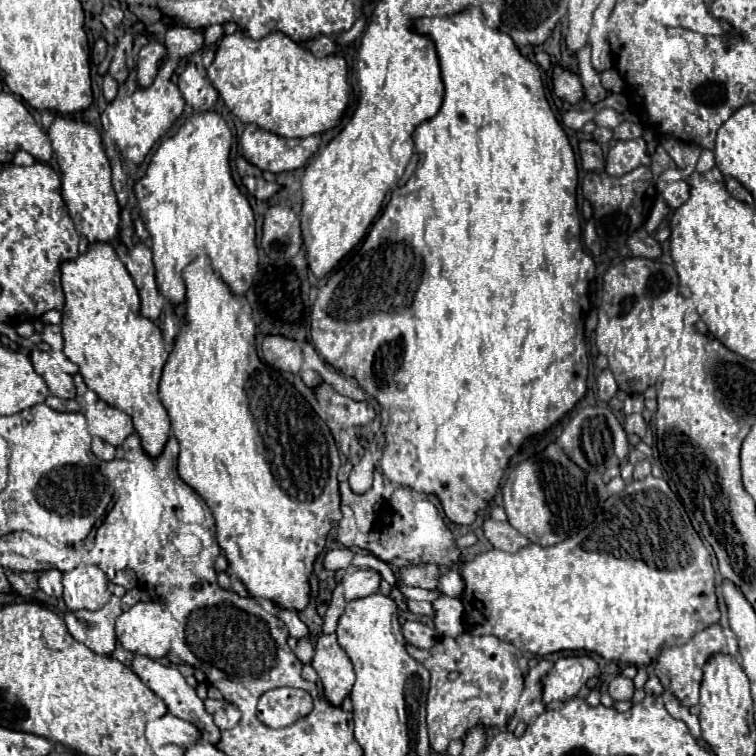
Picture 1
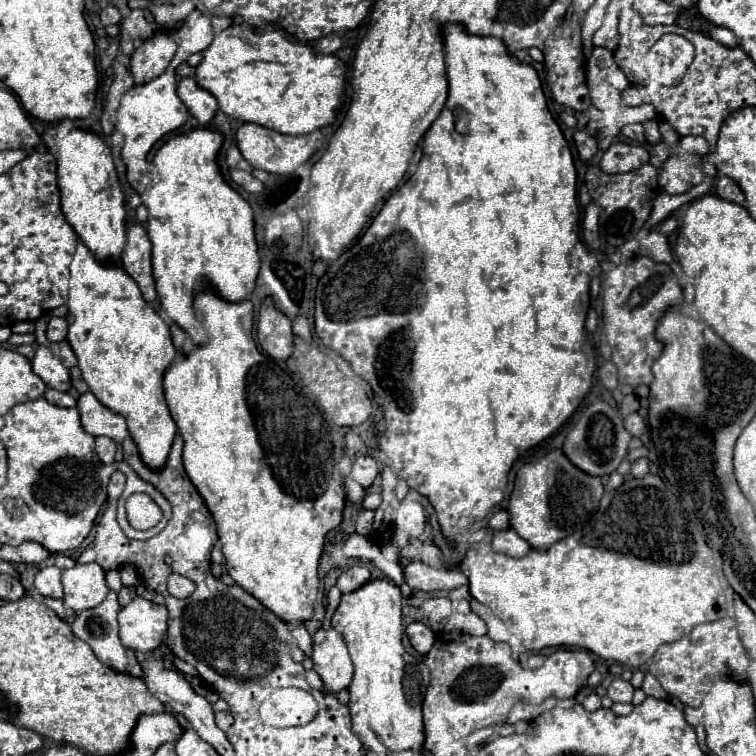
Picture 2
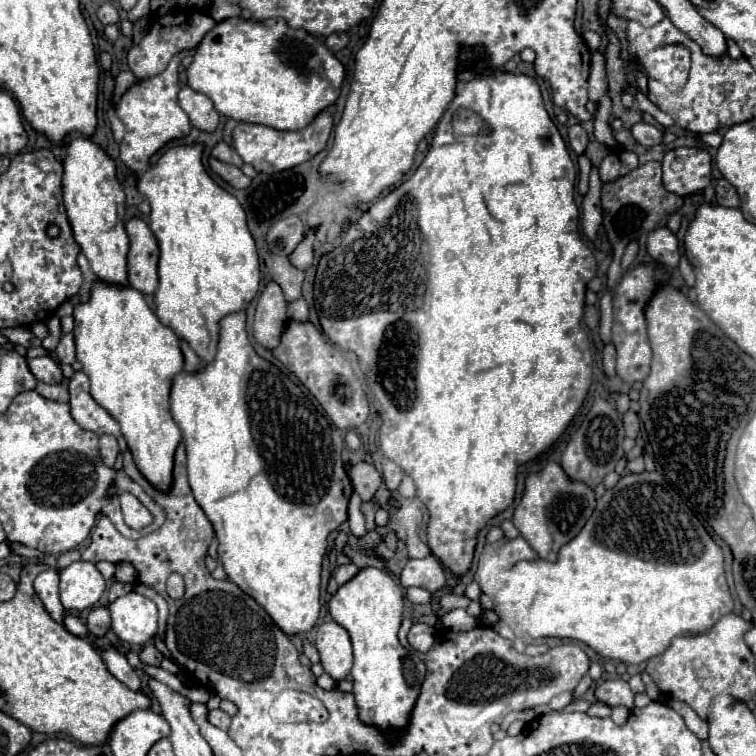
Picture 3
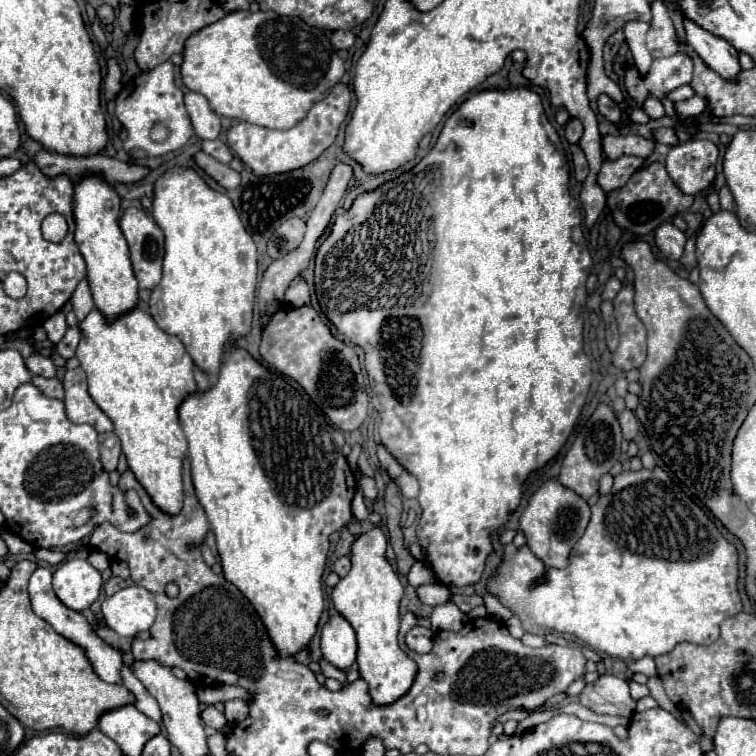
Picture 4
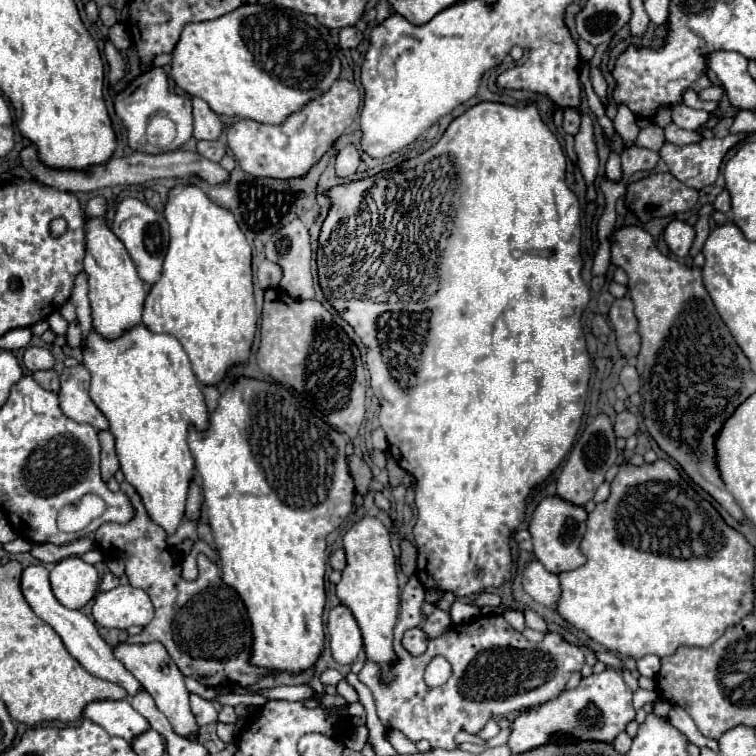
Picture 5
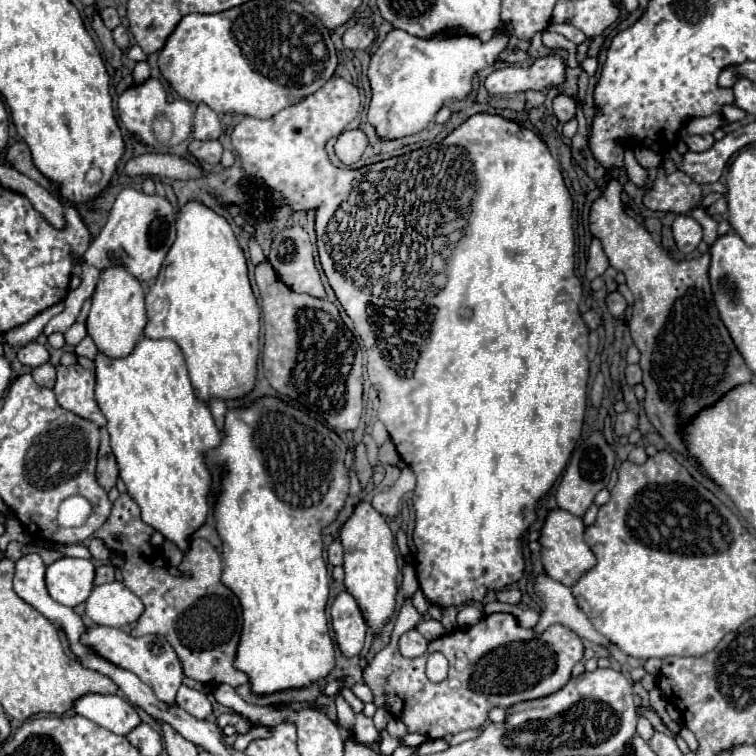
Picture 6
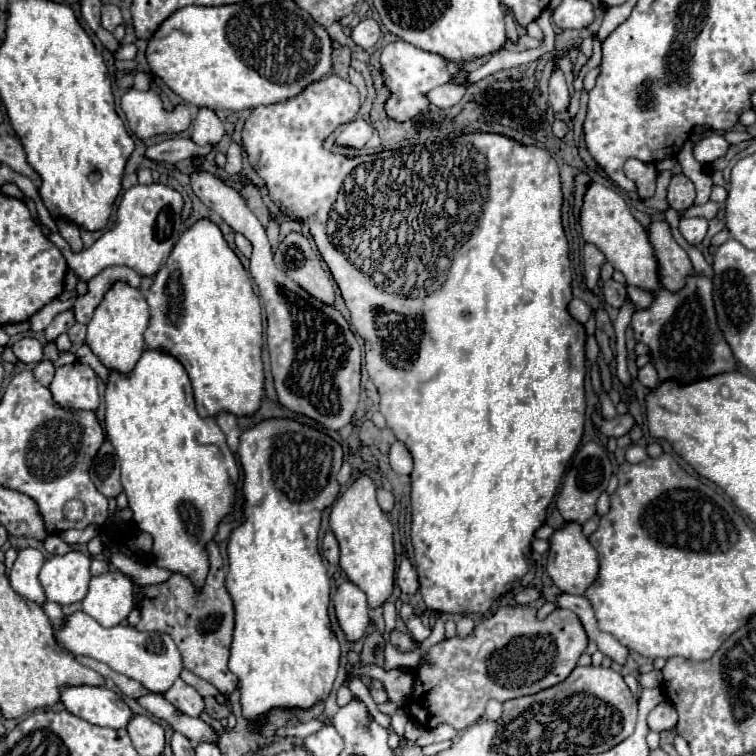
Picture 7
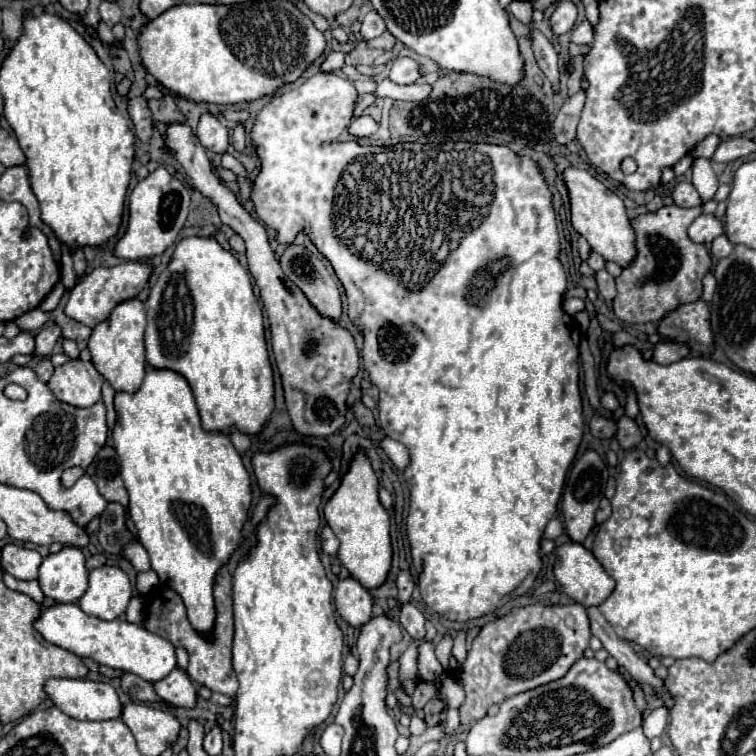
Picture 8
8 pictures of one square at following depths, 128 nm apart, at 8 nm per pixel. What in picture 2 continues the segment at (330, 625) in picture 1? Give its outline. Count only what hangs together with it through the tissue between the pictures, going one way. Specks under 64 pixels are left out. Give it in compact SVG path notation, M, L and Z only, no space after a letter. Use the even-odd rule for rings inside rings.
M333 586L327 593L326 614L325 614L325 619L323 621L324 626L328 626L328 624L330 624L330 614L332 614L332 608L334 608L334 606L336 606L336 604L340 602L341 596L342 596L342 593L336 586Z

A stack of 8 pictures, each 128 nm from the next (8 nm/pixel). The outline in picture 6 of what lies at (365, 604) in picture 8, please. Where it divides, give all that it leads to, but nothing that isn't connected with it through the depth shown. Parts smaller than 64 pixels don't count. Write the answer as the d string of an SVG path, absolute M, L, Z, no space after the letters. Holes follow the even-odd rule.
M346 590L340 592L332 602L330 616L332 616L332 628L336 632L336 642L342 654L348 658L360 654L368 626L356 598Z

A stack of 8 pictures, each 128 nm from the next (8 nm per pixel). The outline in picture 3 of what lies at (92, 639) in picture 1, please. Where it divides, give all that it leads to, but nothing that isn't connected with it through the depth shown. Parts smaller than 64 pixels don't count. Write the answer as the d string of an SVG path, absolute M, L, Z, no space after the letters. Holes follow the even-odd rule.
M94 608L88 616L88 628L96 636L104 636L104 632L110 628L110 612L108 608ZM110 648L110 650L102 652L102 658L104 658L106 668L110 670L110 674L114 678L118 678L122 684L126 684L134 692L140 692L142 690L142 684L140 684L138 674L134 672L134 668L128 664L128 660L120 652L116 652L114 648Z

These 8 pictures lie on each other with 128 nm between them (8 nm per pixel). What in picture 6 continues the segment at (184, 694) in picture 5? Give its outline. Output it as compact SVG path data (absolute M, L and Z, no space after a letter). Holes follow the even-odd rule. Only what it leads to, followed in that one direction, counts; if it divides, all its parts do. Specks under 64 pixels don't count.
M88 626L82 636L80 642L90 648L94 654L102 656L104 660L108 660L110 664L130 670L134 672L144 684L148 684L154 694L168 704L174 704L174 696L176 690L182 684L184 672L180 666L180 660L174 652L174 648L168 644L168 640L164 636L156 636L156 634L148 634L148 636L130 636L120 628L108 628L108 626Z

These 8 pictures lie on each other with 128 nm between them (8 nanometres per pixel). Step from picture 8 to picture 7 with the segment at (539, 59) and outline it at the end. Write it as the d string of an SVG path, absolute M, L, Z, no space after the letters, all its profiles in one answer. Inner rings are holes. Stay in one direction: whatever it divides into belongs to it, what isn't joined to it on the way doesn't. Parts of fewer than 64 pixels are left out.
M554 62L554 72L550 76L550 84L548 84L548 94L550 94L550 104L554 108L554 112L566 110L568 102L570 102L570 92L564 80L564 74L560 72L558 64Z

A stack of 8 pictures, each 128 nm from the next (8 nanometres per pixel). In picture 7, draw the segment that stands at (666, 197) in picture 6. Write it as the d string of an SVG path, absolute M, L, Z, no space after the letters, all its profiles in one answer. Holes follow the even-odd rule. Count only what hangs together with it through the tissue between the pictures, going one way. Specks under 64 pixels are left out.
M674 174L668 186L668 204L682 212L694 204L694 184L684 174Z

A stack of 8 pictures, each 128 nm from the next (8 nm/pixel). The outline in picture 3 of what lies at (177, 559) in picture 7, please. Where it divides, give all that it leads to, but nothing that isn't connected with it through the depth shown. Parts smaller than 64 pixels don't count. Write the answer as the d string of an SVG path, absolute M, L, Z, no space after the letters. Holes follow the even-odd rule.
M94 280L86 304L74 304L74 322L76 360L90 378L92 398L120 424L142 476L156 490L168 492L174 480L174 452L182 440L170 414L172 380L184 370L178 336L160 324L140 292L100 280Z

